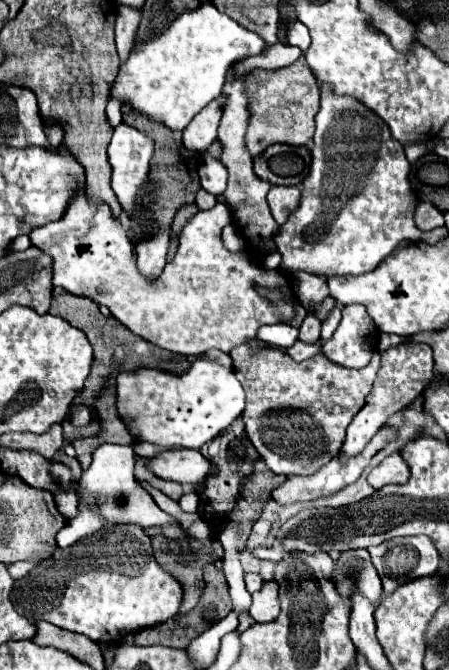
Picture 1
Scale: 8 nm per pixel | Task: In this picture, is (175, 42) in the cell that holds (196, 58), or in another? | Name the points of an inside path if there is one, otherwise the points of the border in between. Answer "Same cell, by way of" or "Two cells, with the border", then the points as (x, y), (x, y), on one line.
Same cell, by way of (183, 55)

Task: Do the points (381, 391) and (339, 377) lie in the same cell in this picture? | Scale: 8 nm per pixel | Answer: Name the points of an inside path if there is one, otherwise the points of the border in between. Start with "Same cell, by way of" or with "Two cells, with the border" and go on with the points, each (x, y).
Two cells, with the border (339, 455), (342, 444), (346, 439), (346, 432), (350, 422), (364, 407), (366, 396), (371, 392), (381, 364), (381, 353)

